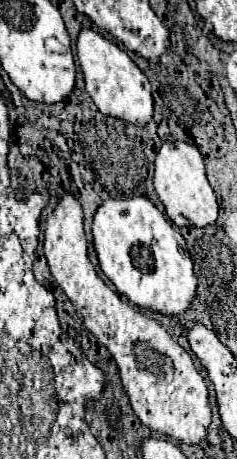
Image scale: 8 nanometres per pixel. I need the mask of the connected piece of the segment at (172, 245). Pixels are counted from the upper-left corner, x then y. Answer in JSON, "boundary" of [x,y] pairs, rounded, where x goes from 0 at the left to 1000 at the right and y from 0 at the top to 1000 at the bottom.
{"boundary":[[[561,427],[443,436],[392,471],[384,505],[435,597],[485,619],[494,636],[544,649],[544,658],[679,684],[755,684],[789,675],[831,627],[806,558],[755,501],[696,479],[688,462],[671,462],[629,431]]]}

